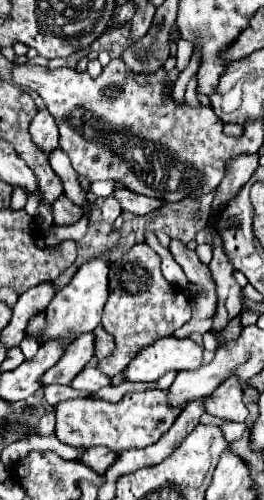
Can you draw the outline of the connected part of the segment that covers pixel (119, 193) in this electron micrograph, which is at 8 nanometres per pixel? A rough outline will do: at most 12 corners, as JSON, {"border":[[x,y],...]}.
{"border":[[118,187],[114,197],[124,211],[134,215],[158,209],[162,201]]}

